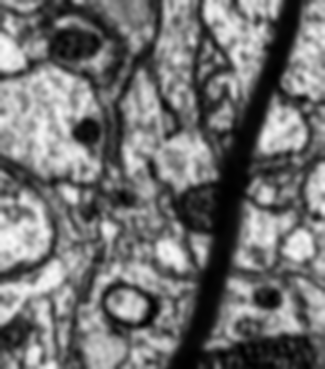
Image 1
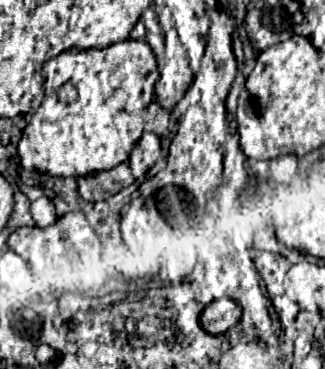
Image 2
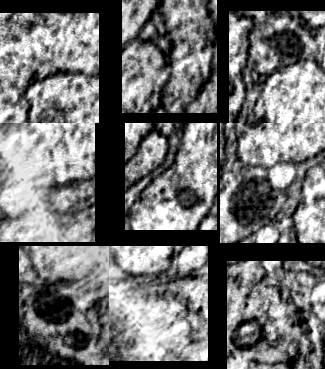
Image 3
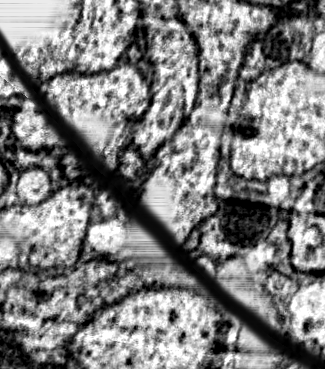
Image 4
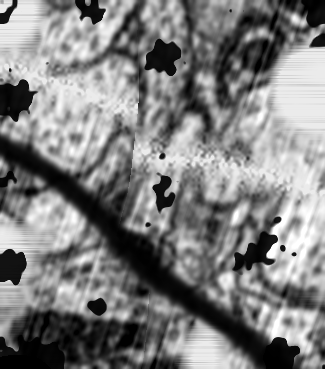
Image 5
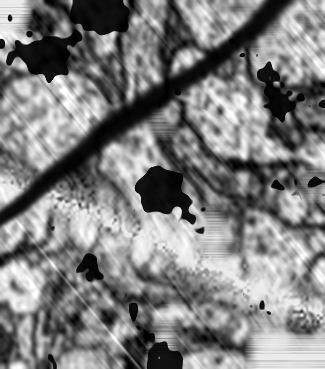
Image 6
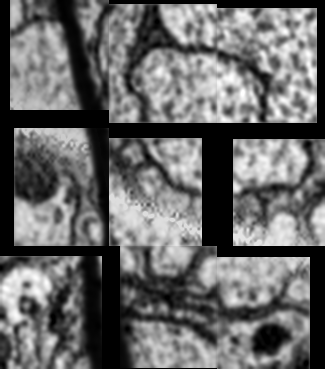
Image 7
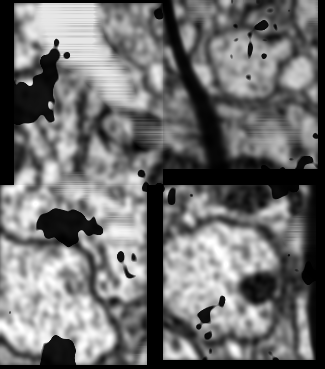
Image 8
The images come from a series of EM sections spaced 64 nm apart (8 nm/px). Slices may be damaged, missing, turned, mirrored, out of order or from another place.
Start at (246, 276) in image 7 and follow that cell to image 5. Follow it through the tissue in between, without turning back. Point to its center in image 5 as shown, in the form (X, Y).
(56, 219)

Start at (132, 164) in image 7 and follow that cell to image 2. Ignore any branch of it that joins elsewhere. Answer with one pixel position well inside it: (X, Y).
(158, 121)

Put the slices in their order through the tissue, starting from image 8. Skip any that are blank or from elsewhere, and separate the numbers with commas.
8, 5, 1, 2, 3, 6, 4, 7

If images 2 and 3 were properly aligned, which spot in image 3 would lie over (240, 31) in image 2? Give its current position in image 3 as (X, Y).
(246, 55)

